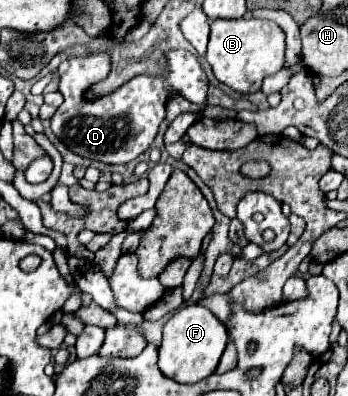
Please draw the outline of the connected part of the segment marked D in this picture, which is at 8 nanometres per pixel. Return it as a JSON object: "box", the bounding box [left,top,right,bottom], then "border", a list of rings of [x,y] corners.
{"box":[52,50,208,164],"border":[[[174,50],[168,54],[170,74],[162,78],[136,76],[106,96],[94,96],[90,88],[102,82],[110,72],[108,54],[92,54],[86,58],[68,58],[60,64],[58,90],[64,96],[64,104],[52,116],[52,132],[74,154],[100,160],[106,164],[126,164],[150,148],[160,122],[166,116],[164,104],[170,90],[176,90],[194,104],[206,106],[208,78],[196,56],[186,50]]]}

